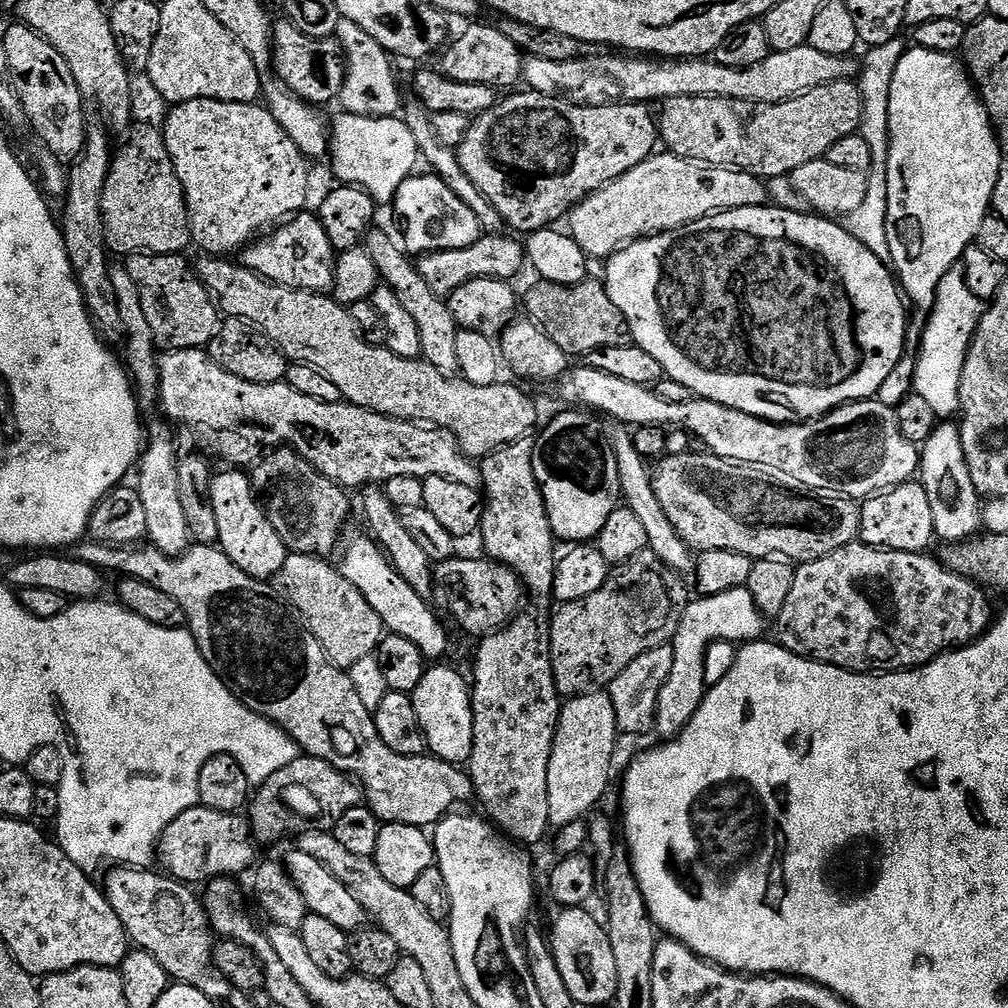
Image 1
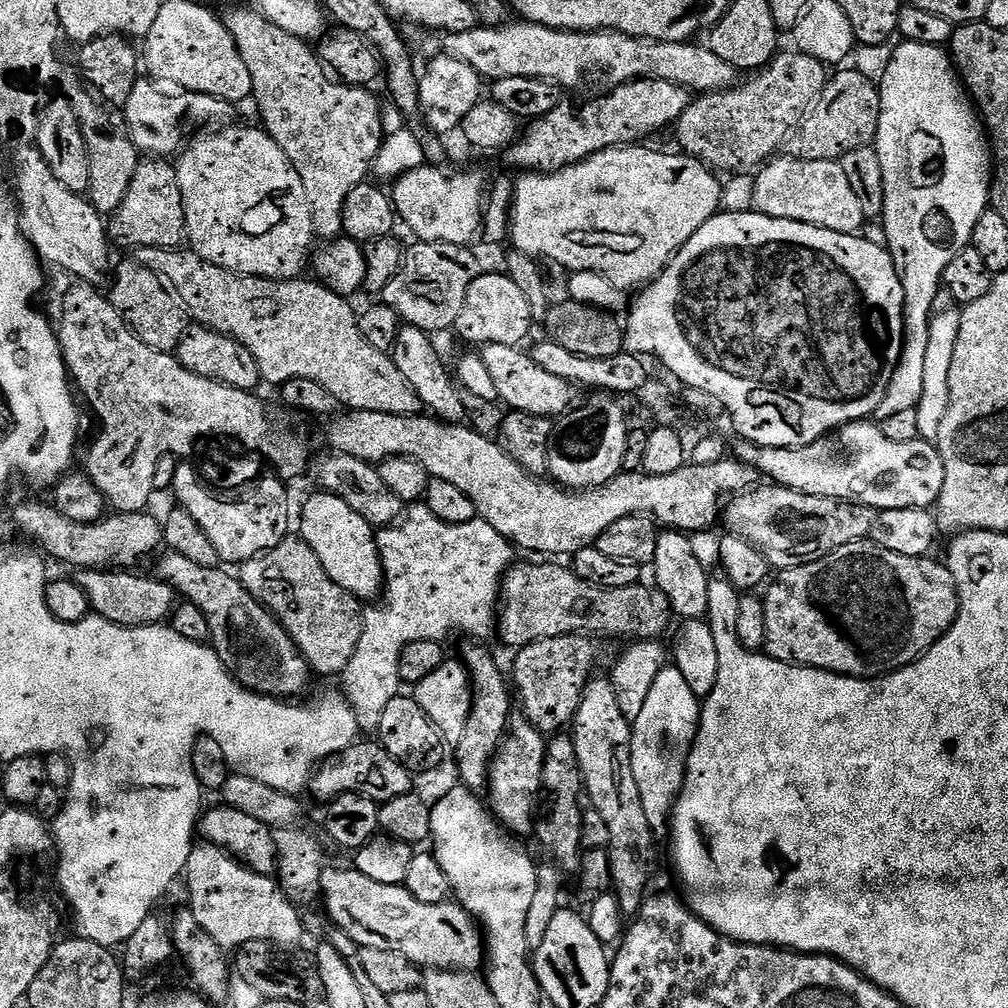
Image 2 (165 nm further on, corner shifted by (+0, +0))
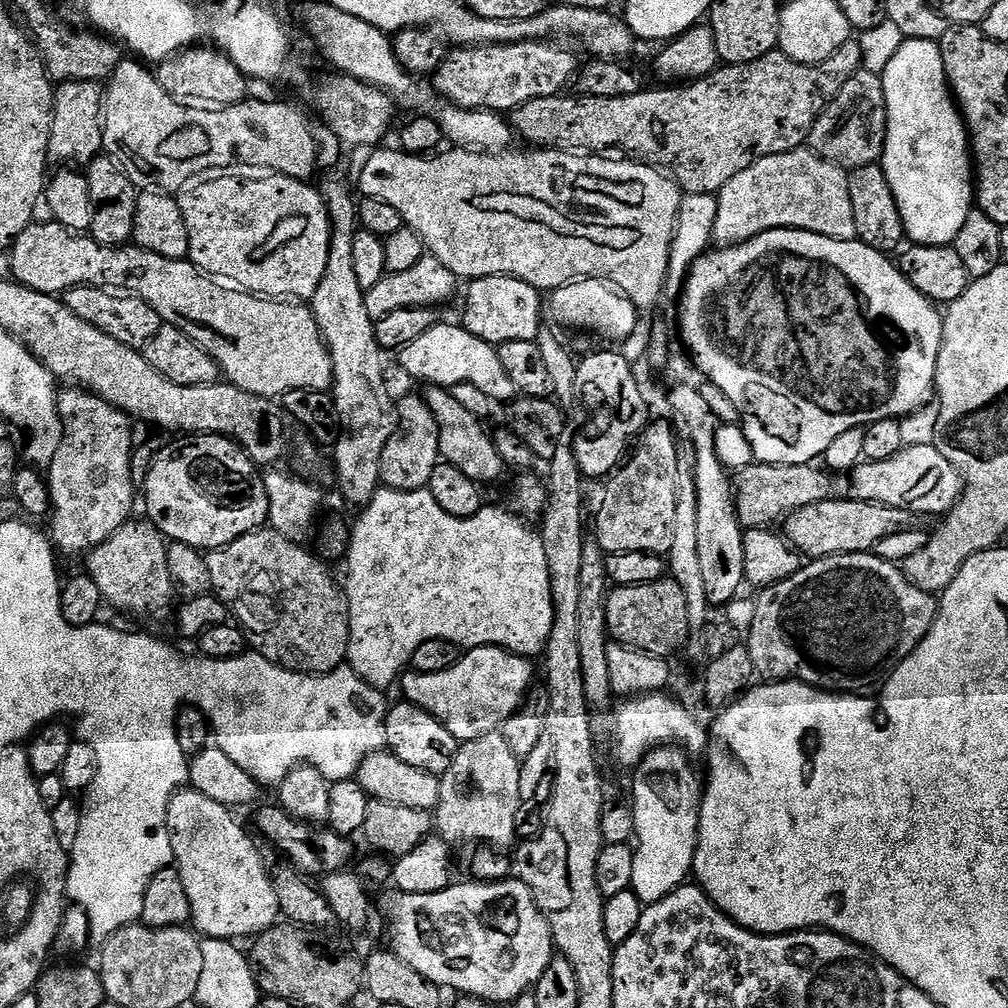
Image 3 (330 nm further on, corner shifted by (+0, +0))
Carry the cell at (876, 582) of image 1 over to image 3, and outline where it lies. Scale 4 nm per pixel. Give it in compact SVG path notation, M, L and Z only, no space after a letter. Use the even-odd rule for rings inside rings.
M855 552L854 554L840 554L839 556L822 556L805 563L790 578L778 582L774 586L763 589L755 597L756 609L754 610L754 626L746 633L746 647L750 658L754 662L757 673L765 681L798 679L804 684L810 684L813 688L825 692L837 694L860 694L865 691L867 684L872 684L876 679L887 677L893 668L897 668L907 656L919 646L926 638L930 626L934 626L938 611L938 600L933 593L922 590L908 581L904 575L903 567L897 566L893 561L883 560L882 557L872 552Z

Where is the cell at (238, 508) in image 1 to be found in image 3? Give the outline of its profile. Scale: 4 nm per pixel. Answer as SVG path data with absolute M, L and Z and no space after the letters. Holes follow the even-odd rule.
M184 438L177 440L180 441L178 441L177 444L170 445L169 448L168 445L161 447L160 453L156 456L154 466L150 466L150 474L146 478L146 482L142 485L142 504L144 500L144 508L146 511L148 511L147 519L162 533L162 535L164 535L165 538L167 538L169 541L178 544L185 544L186 546L190 546L191 548L195 548L197 550L211 550L213 548L225 548L226 546L230 546L238 538L242 538L251 532L258 532L261 528L268 524L268 511L270 510L270 502L268 501L266 486L264 484L251 491L251 495L248 497L242 498L242 502L226 502L225 499L219 499L218 494L206 494L206 490L202 490L201 487L199 487L197 483L194 482L194 472L197 471L198 468L198 460L196 464L196 448L193 445L195 443Z

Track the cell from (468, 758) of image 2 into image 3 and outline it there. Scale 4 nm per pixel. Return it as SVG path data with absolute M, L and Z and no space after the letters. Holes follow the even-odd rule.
M503 731L463 741L457 747L450 766L440 776L440 801L434 810L434 828L440 837L452 846L476 844L496 850L511 849L517 843L521 763L510 746L506 746Z

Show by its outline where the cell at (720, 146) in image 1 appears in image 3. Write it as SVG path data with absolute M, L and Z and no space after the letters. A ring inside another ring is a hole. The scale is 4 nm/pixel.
M861 70L854 74L854 78L850 78L850 82L846 82L846 86L842 86L838 98L834 98L834 102L822 110L806 144L826 162L853 170L876 164L883 157L887 129L888 111L883 79Z

